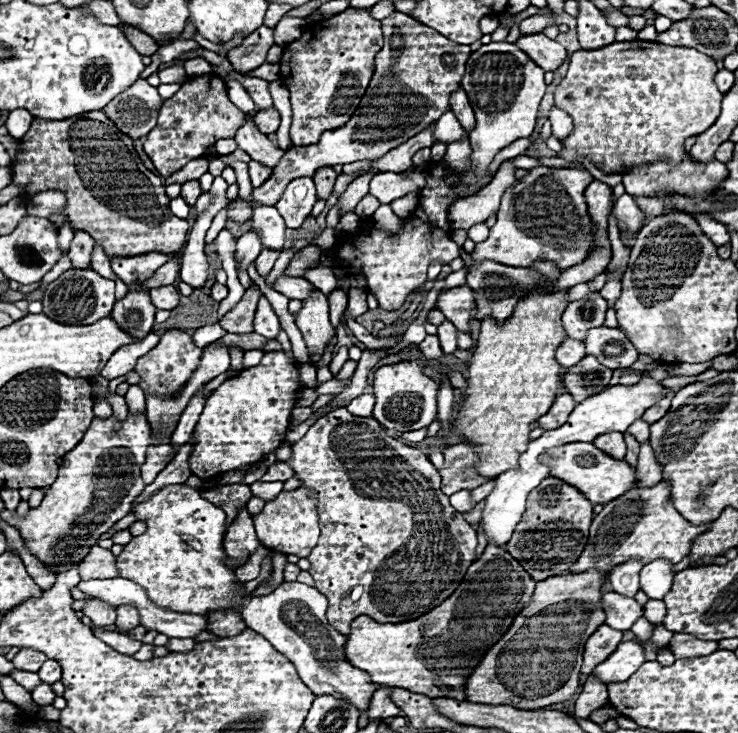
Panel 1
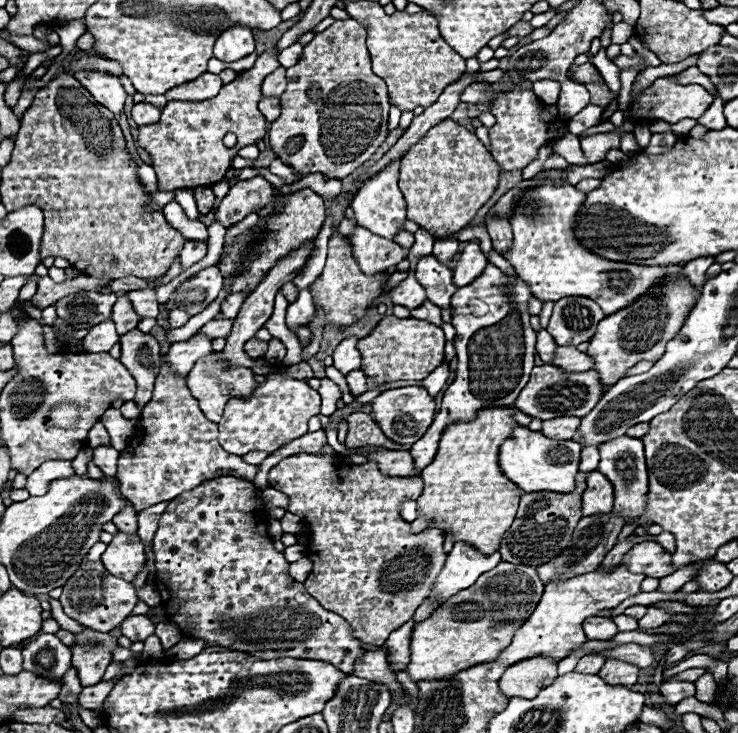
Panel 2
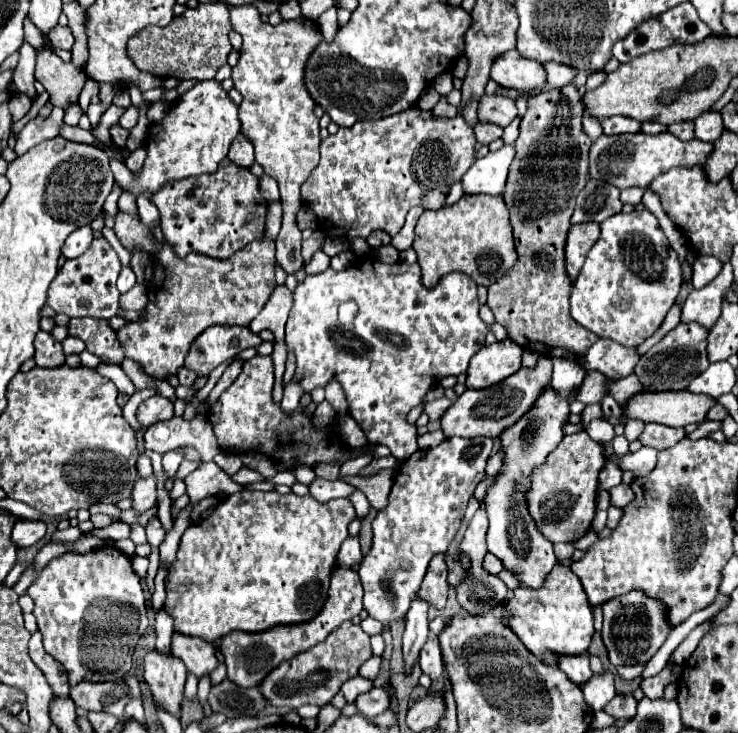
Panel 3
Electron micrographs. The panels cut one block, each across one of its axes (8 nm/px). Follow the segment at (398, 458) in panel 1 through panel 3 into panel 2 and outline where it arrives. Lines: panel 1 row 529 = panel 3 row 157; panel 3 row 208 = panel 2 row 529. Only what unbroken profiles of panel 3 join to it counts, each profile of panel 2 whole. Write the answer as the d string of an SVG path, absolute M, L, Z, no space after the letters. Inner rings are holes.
M324 446L324 452L320 456L310 456L310 454L296 454L296 456L288 456L284 460L280 460L272 470L270 470L270 476L268 476L268 482L270 482L270 488L276 488L280 492L284 492L288 498L290 498L290 512L298 514L304 522L308 522L312 534L310 534L310 546L306 550L306 556L316 562L308 580L304 582L306 590L326 608L326 610L332 610L336 614L340 614L352 628L352 636L362 640L364 644L370 644L370 646L382 646L386 642L386 638L390 636L392 630L400 628L402 624L406 624L416 608L424 602L424 598L430 594L430 588L434 584L434 578L438 576L438 570L442 570L444 562L446 562L446 554L444 554L444 536L440 530L426 530L426 532L420 532L420 534L412 534L410 532L410 524L406 520L400 518L400 504L408 498L418 498L422 494L422 480L420 478L386 478L380 474L378 466L374 462L366 462L362 466L354 466L350 462L348 456L344 454L338 454L336 450L332 450L330 446Z

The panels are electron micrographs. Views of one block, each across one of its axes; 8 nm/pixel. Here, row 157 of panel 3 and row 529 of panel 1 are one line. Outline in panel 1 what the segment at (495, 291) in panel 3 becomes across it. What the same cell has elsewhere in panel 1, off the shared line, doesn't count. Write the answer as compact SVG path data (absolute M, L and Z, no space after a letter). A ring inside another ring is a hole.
M546 478L530 492L526 512L508 542L508 552L526 568L534 580L558 576L566 572L582 554L592 518L592 502L584 498L580 490L558 478Z

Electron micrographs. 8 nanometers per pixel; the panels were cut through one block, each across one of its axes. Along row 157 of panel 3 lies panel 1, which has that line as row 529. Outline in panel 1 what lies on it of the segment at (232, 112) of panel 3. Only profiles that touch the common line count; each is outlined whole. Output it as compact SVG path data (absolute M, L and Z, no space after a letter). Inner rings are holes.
M176 484L166 486L150 500L134 508L138 520L146 522L146 532L132 538L124 552L116 558L116 566L122 578L130 578L144 586L150 602L164 610L180 614L212 614L216 610L234 610L242 616L244 624L262 634L274 644L298 670L302 682L318 696L330 694L346 698L358 706L360 712L368 710L370 698L378 686L370 682L370 676L344 658L346 636L338 634L326 620L326 598L302 584L282 582L274 592L264 596L240 594L242 582L236 580L232 568L226 566L224 534L226 514L198 494L198 490Z

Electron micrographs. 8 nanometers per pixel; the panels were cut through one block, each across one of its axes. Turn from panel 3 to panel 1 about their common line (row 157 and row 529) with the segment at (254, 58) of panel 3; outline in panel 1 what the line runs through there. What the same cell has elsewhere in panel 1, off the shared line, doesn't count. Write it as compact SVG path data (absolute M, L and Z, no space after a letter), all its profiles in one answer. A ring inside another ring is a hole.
M300 486L296 490L282 490L274 500L266 502L260 514L254 516L254 526L258 540L262 546L282 552L282 554L296 554L300 558L306 558L312 548L318 542L320 528L318 528L318 512L316 512L316 496L310 494L308 488Z

